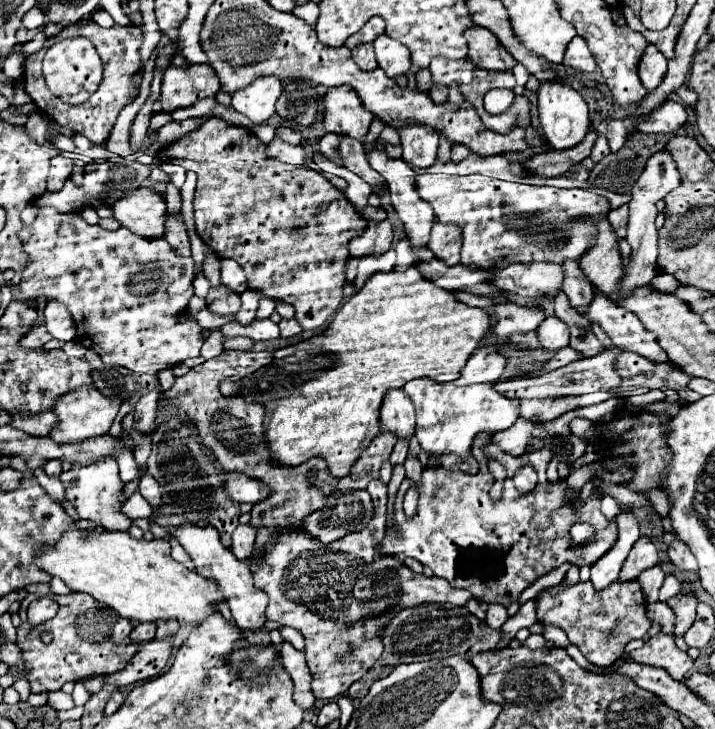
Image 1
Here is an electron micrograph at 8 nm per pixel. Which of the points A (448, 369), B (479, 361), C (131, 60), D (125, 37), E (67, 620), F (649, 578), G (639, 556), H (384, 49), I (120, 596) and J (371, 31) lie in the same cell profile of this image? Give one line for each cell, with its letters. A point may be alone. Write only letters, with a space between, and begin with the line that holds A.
A
B
C D
E
F
G
H
I
J

